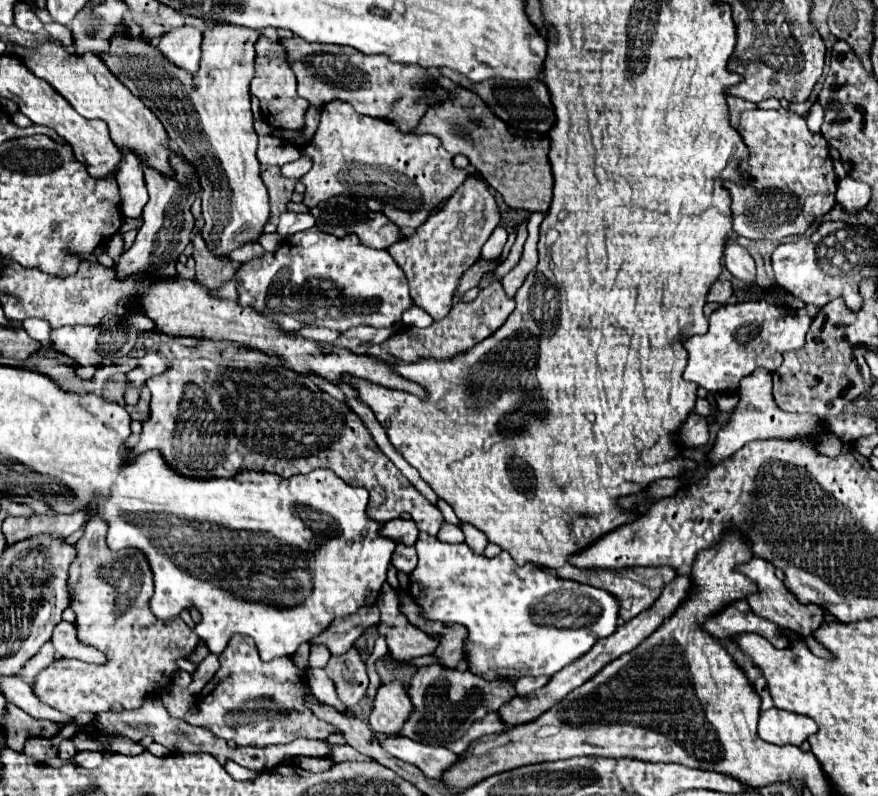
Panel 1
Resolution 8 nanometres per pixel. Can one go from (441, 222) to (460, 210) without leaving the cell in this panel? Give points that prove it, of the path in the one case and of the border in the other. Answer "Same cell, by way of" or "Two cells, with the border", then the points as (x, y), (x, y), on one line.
Same cell, by way of (440, 220)

